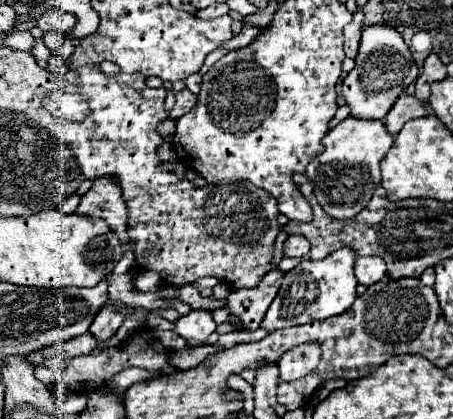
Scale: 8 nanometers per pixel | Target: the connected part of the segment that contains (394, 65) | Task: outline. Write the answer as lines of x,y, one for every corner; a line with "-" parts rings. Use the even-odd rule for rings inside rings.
366,26
356,56
354,70
344,78
344,100
350,106
350,116
362,120
382,120
392,108
398,94
418,78
416,62
404,44
402,36
388,26

